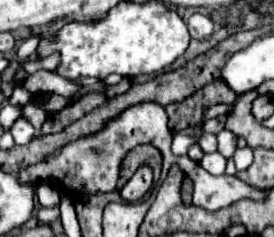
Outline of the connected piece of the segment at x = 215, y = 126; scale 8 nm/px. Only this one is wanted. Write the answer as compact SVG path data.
M228 114L220 115L216 118L207 120L203 126L203 133L218 134L225 127L225 122L227 120Z

